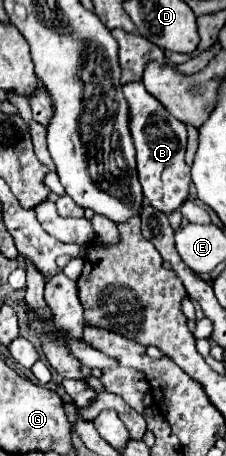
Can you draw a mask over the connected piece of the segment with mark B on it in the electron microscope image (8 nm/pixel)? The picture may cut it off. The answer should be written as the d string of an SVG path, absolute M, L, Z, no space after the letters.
M132 82L124 86L124 96L130 104L130 130L136 144L138 178L144 188L144 196L152 208L170 214L180 210L190 194L190 166L184 162L186 152L186 126L170 116L166 108L146 92L142 82Z

